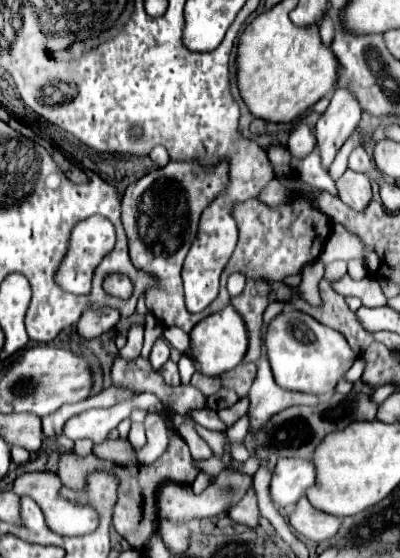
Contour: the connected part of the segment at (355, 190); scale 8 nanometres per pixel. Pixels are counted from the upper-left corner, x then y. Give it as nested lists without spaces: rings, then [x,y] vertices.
[[[345,170],[345,174],[335,182],[339,198],[351,208],[351,210],[363,210],[371,200],[371,184],[369,178],[365,174],[353,172],[353,170]]]

